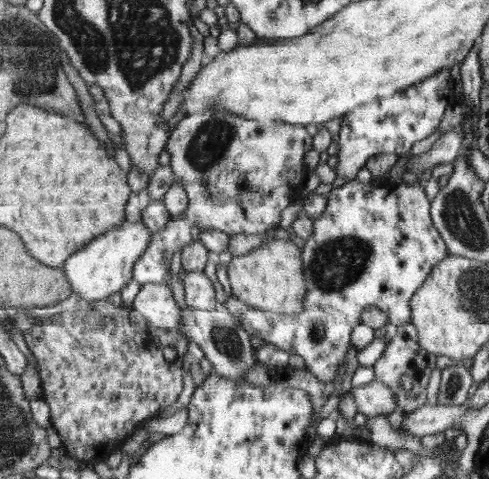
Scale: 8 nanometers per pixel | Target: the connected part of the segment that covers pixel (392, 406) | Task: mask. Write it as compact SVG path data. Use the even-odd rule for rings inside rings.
M372 381L370 384L356 387L350 393L357 400L359 412L368 417L388 415L398 408L397 397L383 382Z

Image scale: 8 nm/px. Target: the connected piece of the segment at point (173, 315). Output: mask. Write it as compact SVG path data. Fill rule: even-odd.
M168 284L143 285L133 306L158 329L180 331L183 327L183 310L178 306L174 290Z

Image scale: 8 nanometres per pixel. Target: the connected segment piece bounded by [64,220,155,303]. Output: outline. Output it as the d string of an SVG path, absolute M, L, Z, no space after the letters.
M144 220L127 221L123 226L84 246L64 267L68 279L72 280L72 286L75 287L75 293L90 303L110 300L115 294L120 294L135 279L136 264L150 248L154 237L155 234L148 229Z

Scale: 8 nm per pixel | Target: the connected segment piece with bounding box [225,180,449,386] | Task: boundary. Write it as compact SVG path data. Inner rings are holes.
M358 180L348 182L331 191L326 213L316 219L313 236L307 240L304 267L307 268L308 296L303 313L285 315L250 306L235 294L230 294L226 309L233 315L241 314L243 328L250 335L258 335L269 344L290 354L304 358L310 370L325 386L340 376L342 366L347 367L348 352L352 348L352 336L357 326L363 323L363 314L370 307L378 307L388 317L390 327L395 329L411 322L411 298L426 283L431 271L449 252L438 230L430 220L430 200L420 183L408 185L402 182L396 190L376 188L373 180L368 183Z

